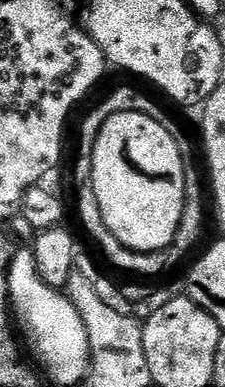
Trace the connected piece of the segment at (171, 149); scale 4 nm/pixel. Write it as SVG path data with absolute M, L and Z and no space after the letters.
M122 110L103 122L101 132L96 136L90 150L91 187L109 232L113 232L113 236L117 236L117 240L121 240L121 244L128 246L132 252L148 254L166 248L175 238L181 224L183 201L187 195L185 172L188 167L183 163L184 151L177 140L173 140L173 136L169 136L169 132L165 132L165 128L157 124L157 120L141 112Z

